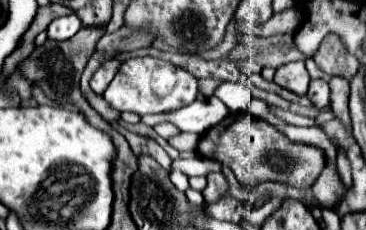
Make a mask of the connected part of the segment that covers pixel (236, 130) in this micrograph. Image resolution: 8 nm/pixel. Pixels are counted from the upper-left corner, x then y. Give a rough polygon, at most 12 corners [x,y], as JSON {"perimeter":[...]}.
{"perimeter":[[249,112],[205,132],[197,152],[241,184],[309,188],[323,150]]}

